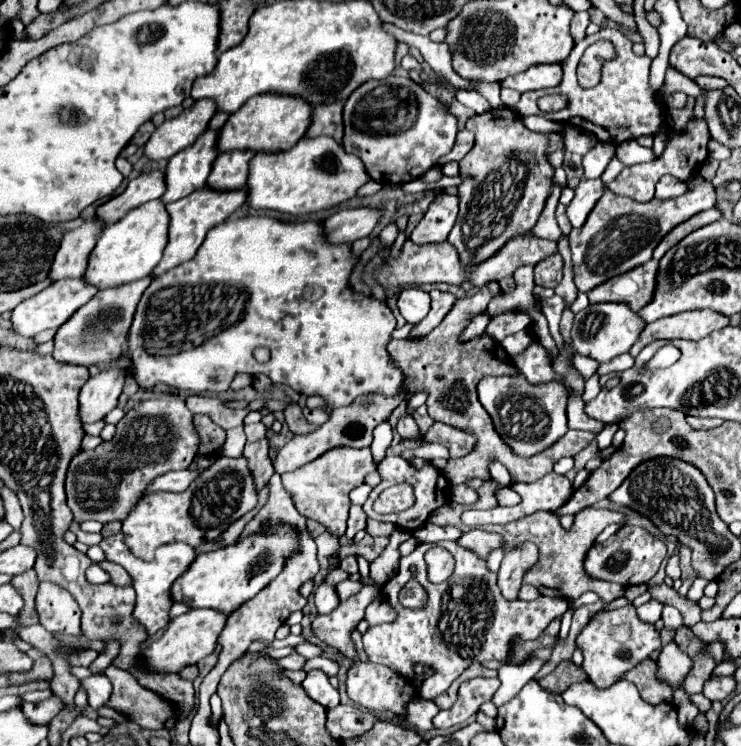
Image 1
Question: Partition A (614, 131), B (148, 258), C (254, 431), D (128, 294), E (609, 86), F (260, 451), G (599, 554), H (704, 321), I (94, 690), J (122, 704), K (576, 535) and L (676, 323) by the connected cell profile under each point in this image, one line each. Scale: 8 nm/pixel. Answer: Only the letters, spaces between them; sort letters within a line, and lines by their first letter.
A E
B
C
D
F
G
H L
I
J
K

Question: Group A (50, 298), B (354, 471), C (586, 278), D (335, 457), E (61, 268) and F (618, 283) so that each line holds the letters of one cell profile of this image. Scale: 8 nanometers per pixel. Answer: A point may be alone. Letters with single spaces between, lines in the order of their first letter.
A
B D
C
E
F

